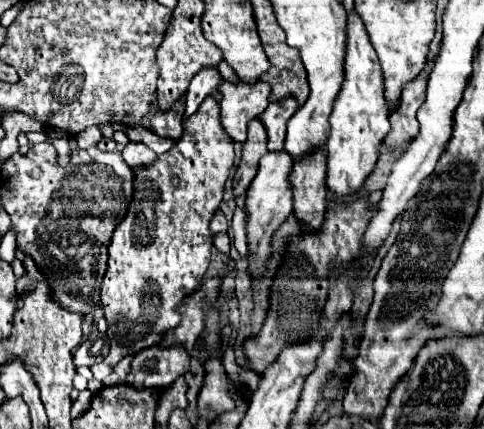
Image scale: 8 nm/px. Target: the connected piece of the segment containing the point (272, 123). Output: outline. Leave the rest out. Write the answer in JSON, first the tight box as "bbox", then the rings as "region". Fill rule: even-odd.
{"bbox":[259,98,297,152],"region":[[[285,98],[281,102],[271,102],[267,106],[267,110],[263,112],[263,116],[259,116],[259,120],[263,120],[263,126],[265,126],[265,132],[267,132],[267,148],[269,148],[269,152],[283,150],[287,120],[295,112],[297,112],[297,100]]]}

